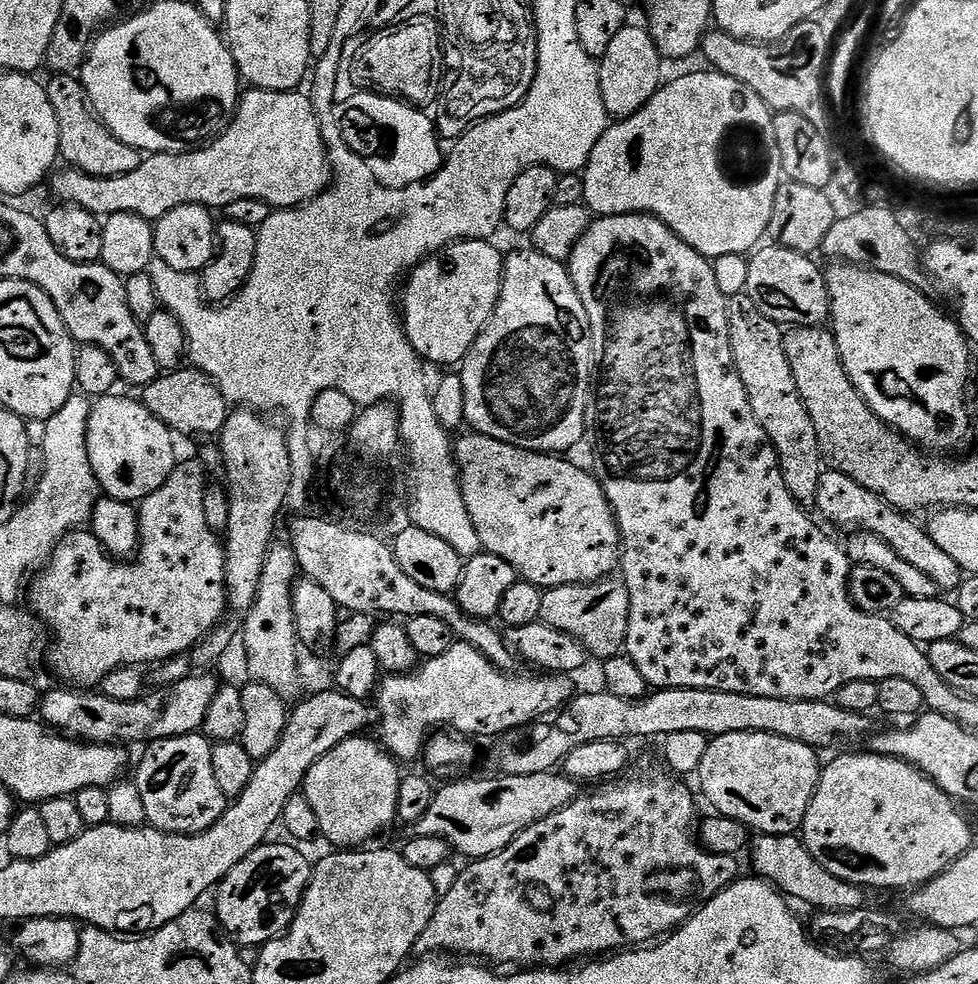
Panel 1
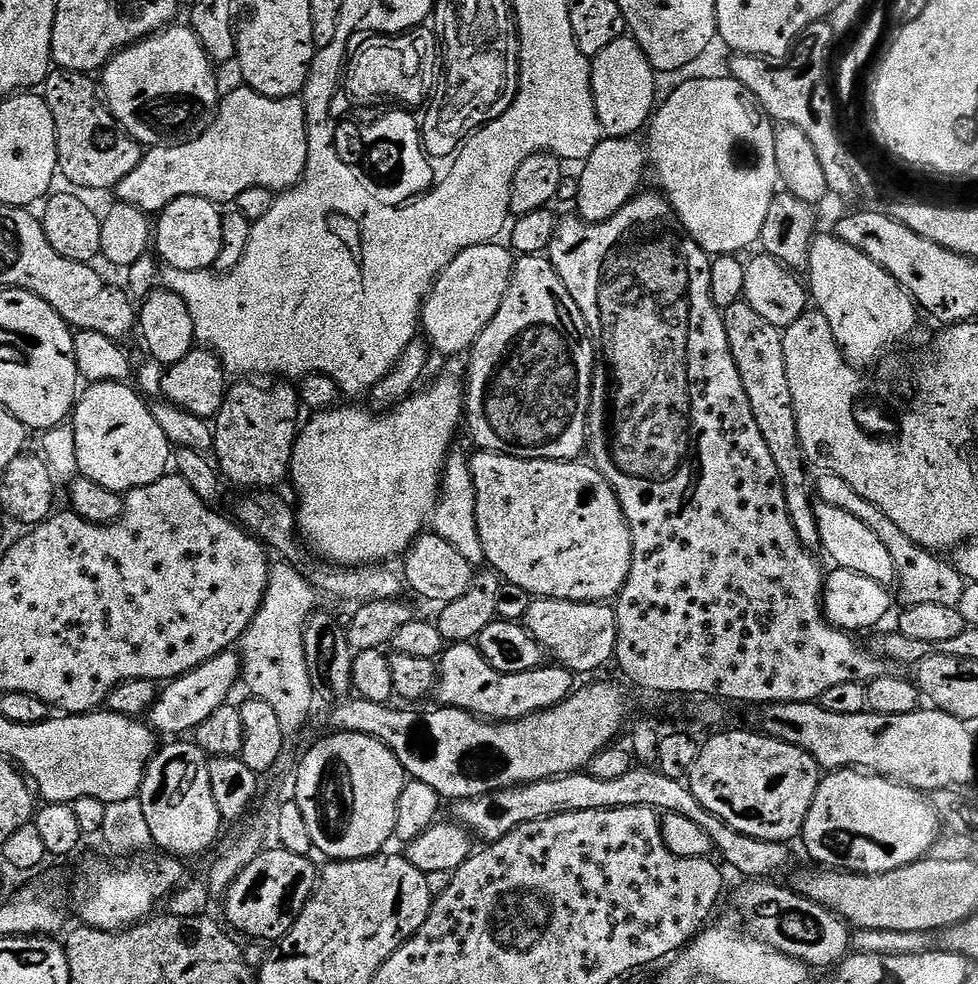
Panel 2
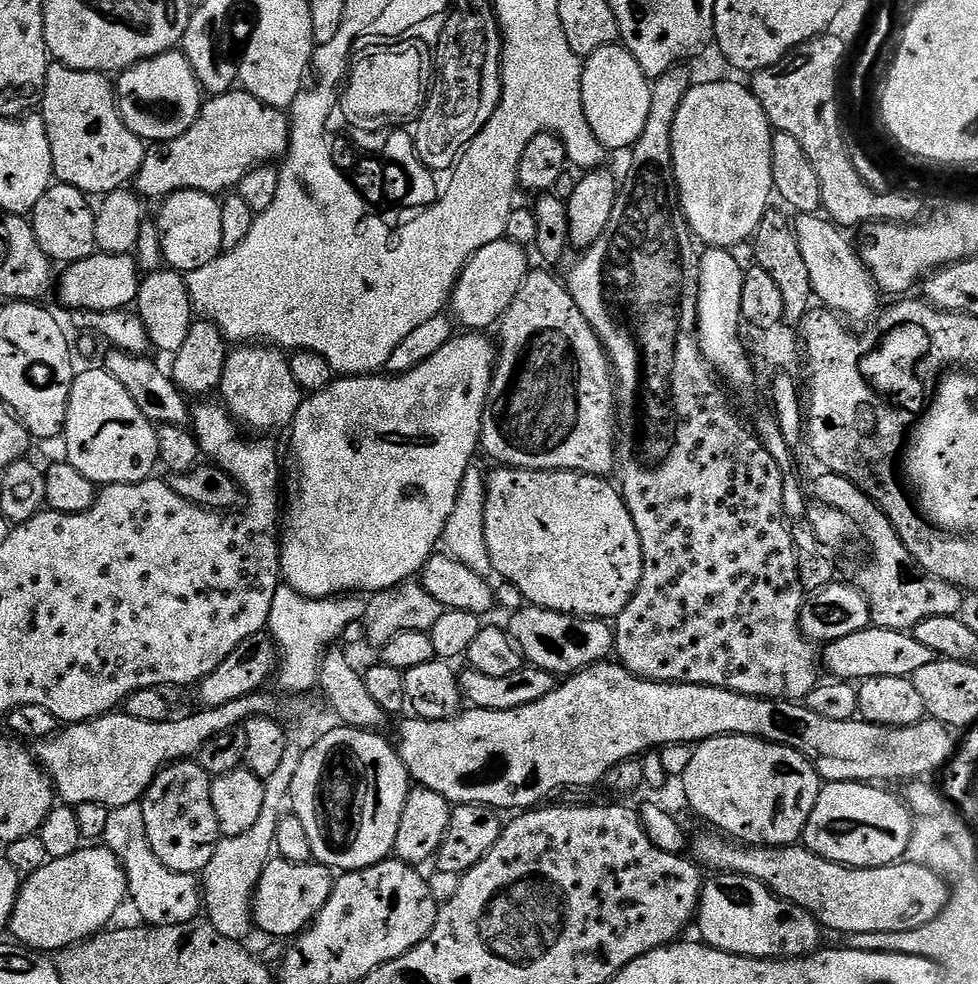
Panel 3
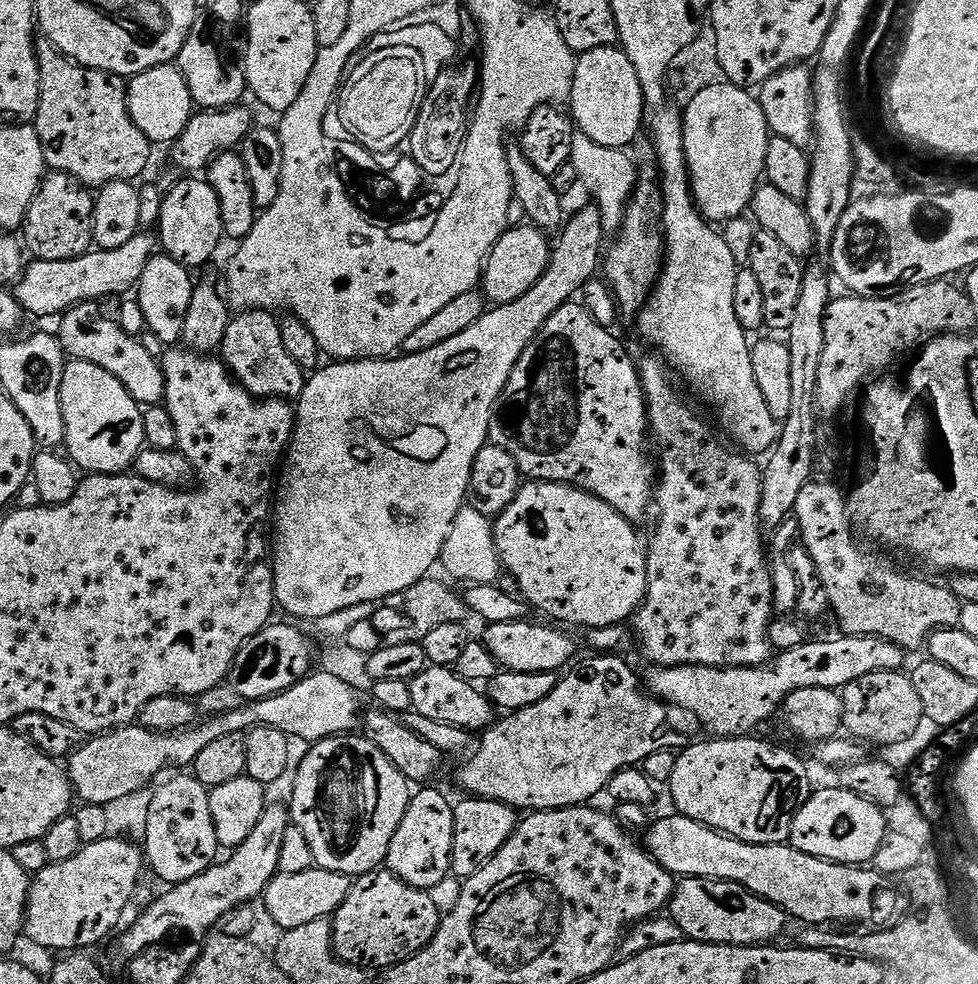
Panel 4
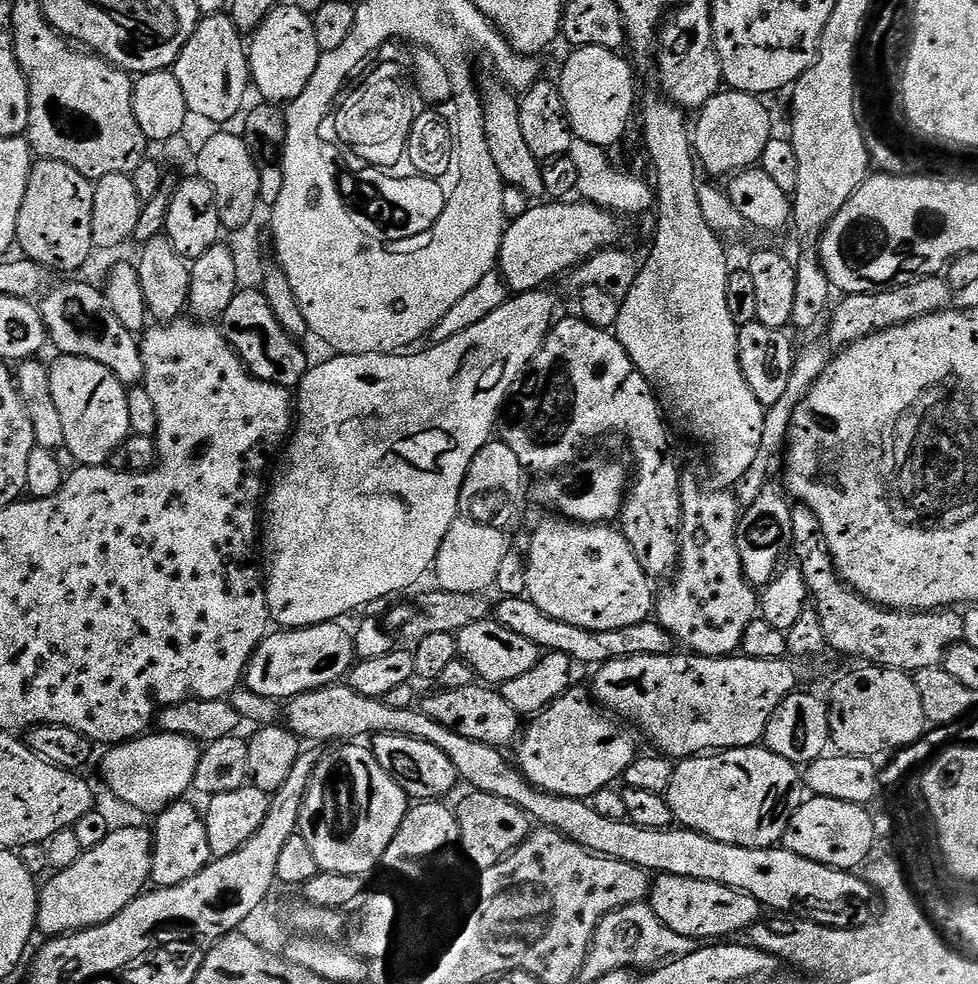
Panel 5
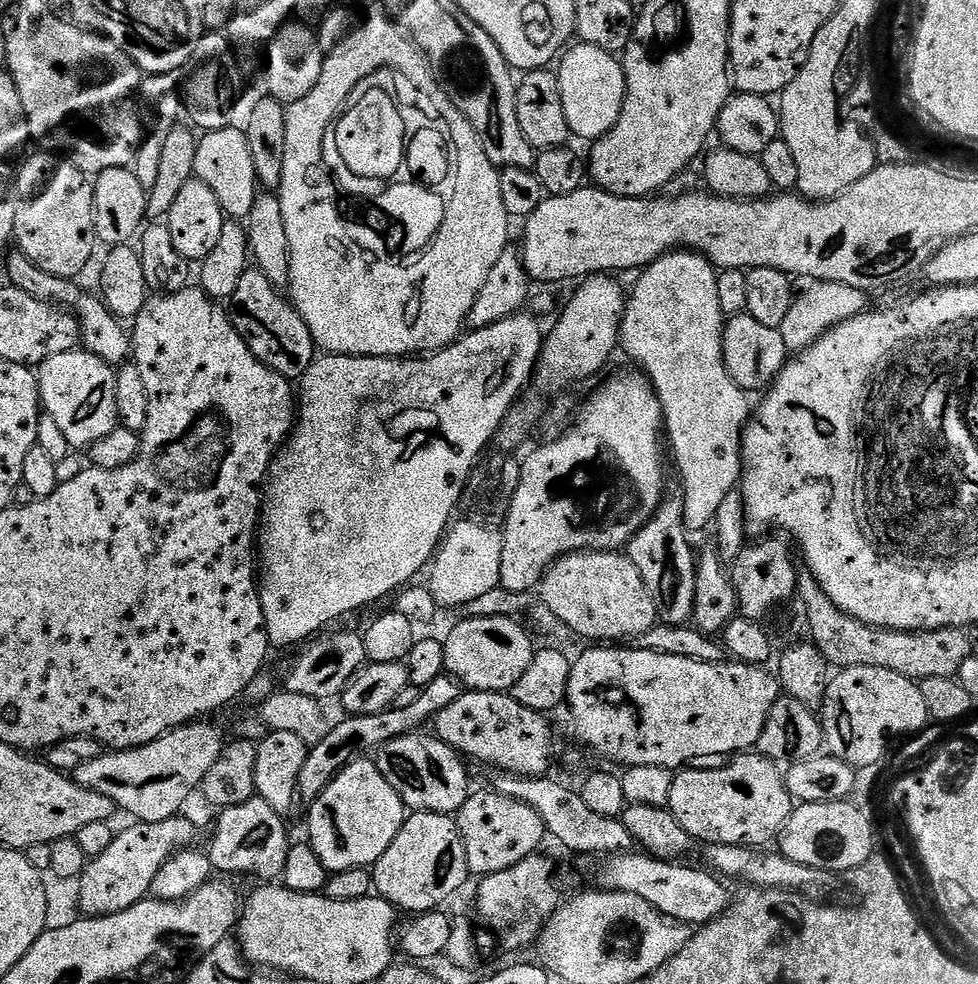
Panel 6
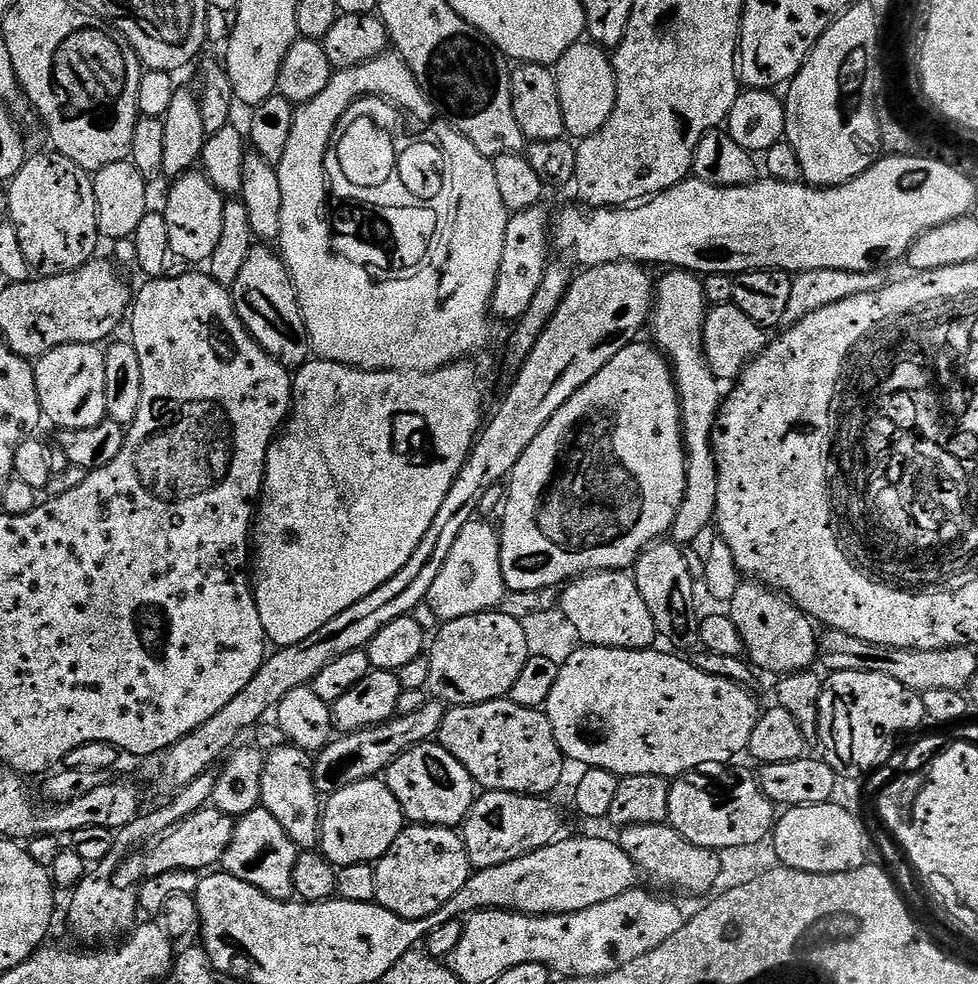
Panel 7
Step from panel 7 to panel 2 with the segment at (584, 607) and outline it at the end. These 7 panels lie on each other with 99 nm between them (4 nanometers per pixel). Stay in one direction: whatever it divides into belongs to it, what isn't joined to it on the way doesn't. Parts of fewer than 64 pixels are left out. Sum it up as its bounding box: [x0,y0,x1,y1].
[469,451,632,604]

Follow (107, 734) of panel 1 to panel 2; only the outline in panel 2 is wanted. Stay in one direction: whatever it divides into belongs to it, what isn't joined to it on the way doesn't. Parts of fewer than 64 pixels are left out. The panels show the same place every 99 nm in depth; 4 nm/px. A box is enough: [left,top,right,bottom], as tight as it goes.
[146,650,241,737]

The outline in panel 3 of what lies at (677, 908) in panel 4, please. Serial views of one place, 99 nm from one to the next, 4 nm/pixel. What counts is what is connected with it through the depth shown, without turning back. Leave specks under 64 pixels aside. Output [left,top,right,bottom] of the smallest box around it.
[694,874,822,960]

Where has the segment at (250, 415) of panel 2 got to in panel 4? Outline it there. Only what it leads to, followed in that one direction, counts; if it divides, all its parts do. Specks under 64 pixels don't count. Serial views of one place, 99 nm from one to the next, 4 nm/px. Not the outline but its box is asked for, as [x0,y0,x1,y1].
[218,310,306,402]

